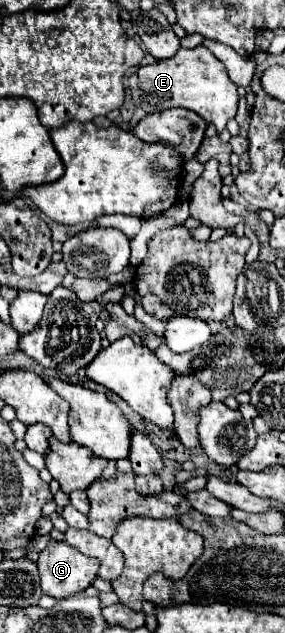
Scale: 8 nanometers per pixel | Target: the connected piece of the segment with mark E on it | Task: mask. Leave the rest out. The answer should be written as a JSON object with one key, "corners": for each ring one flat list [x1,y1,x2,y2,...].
{"corners":[[197,46,193,50,181,48,175,56,159,62,151,62,141,66,129,78,129,90,133,104,143,108,147,114,161,112,167,108,187,108,197,112,205,122,213,124,217,132,223,132,227,120,237,114,237,86,229,80,227,68,221,60,217,60,205,46]]}

